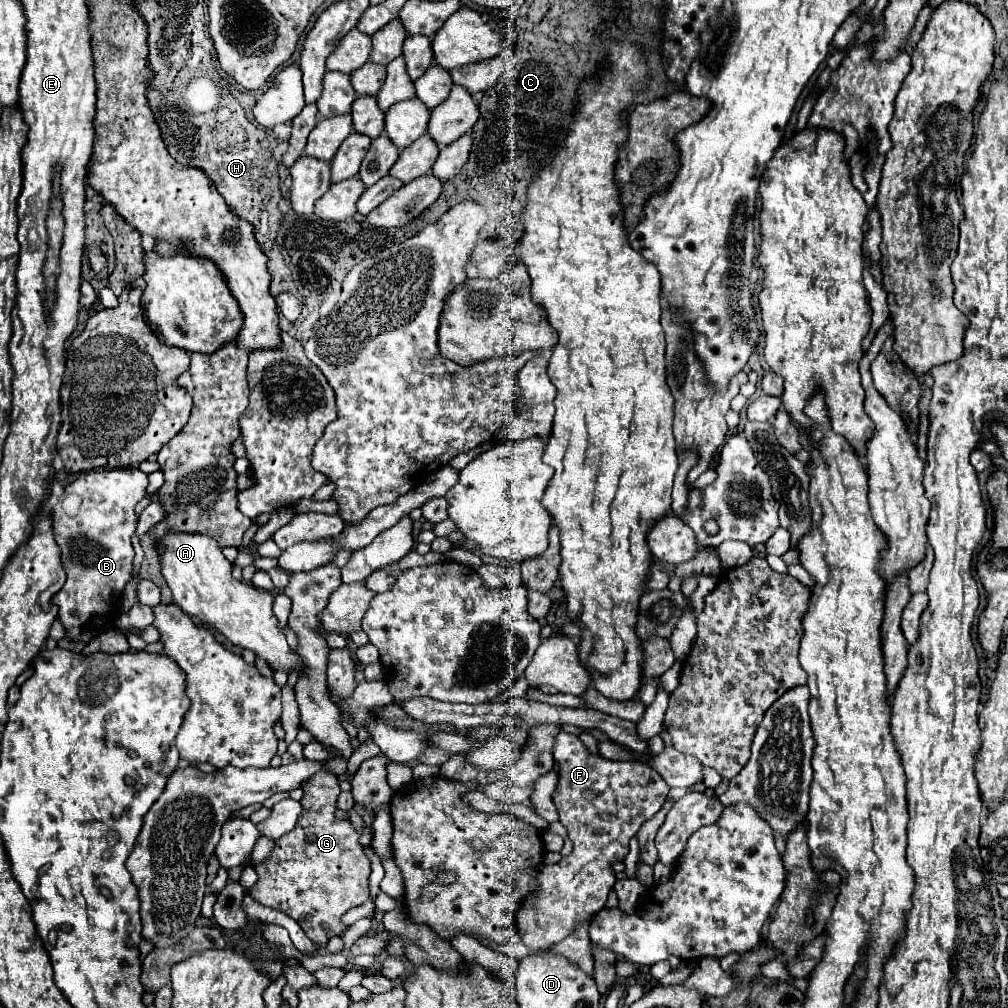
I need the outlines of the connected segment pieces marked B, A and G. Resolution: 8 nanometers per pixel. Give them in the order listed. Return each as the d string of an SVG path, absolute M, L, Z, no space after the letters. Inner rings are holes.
M98 469L88 471L66 487L66 493L52 505L54 537L62 549L62 565L68 575L64 587L56 593L58 619L68 631L68 639L82 633L82 627L94 617L118 613L118 597L132 579L134 549L130 543L136 531L134 505L144 499L148 475L140 469ZM112 489L122 507L112 507Z
M168 531L162 539L164 551L160 555L162 575L172 589L172 599L190 617L198 617L222 635L226 635L234 645L252 649L258 657L266 659L272 669L296 669L302 673L304 665L296 651L286 643L286 635L278 629L278 619L272 613L274 597L268 591L256 589L254 585L236 581L230 575L230 563L222 555L218 543L212 537L198 533L178 533Z
M322 771L310 777L302 789L302 813L296 829L282 835L270 857L260 865L254 865L258 883L250 889L250 895L258 903L292 917L314 943L328 943L332 935L342 935L346 929L340 923L340 917L368 899L370 861L364 855L364 847L358 843L360 835L350 821L338 821L334 815L336 799L340 795L338 779L332 773Z

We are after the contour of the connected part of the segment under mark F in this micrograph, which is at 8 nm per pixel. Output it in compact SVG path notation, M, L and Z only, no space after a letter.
M566 731L556 735L554 759L558 759L558 785L552 801L574 849L560 863L540 869L540 891L530 895L518 913L518 935L534 951L550 949L566 939L580 921L604 909L606 897L616 883L612 863L628 855L628 841L644 821L660 811L670 791L666 781L648 763L610 761L592 755L576 735Z

